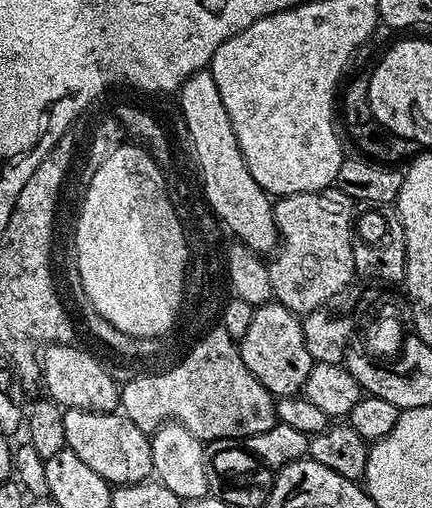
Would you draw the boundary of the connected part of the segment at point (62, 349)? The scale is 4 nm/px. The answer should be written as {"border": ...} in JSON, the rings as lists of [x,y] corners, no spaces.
{"border":[[[77,343],[52,344],[41,353],[41,383],[46,383],[45,395],[62,405],[63,409],[79,408],[82,412],[118,412],[120,384],[90,352],[77,348]]]}

